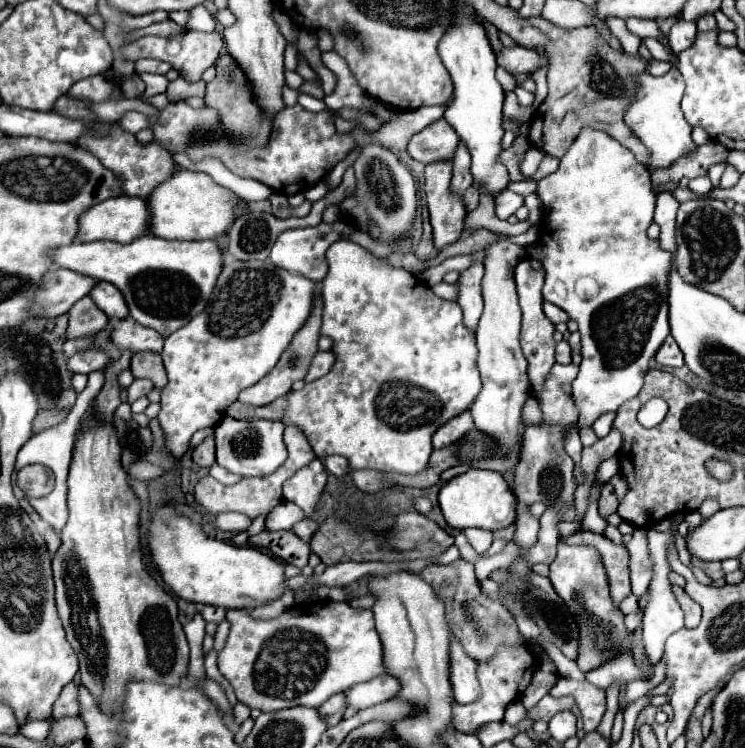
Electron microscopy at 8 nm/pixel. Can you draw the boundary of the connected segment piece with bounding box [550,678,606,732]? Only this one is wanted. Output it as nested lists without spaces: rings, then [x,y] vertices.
[[[558,678],[556,686],[550,690],[550,696],[572,696],[580,706],[586,732],[596,730],[604,712],[606,712],[606,694],[600,688],[594,688],[590,682],[576,682]]]

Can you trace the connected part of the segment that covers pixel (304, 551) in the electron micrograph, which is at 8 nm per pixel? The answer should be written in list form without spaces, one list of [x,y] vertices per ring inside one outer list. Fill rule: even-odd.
[[[262,532],[258,536],[250,536],[250,544],[256,548],[270,550],[276,558],[280,558],[286,564],[292,564],[296,568],[304,568],[308,564],[310,546],[300,540],[294,532]]]

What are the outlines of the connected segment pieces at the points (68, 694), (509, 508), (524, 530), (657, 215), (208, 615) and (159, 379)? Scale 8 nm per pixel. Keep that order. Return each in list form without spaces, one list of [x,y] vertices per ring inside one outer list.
[[[70,682],[62,688],[62,694],[54,702],[54,718],[66,718],[66,716],[78,716],[78,702],[76,702],[76,684]]]
[[[468,470],[456,478],[452,478],[438,496],[442,514],[446,522],[456,530],[466,528],[484,528],[484,530],[500,530],[514,524],[516,516],[516,496],[508,486],[506,478],[494,470]]]
[[[518,504],[518,518],[516,518],[514,526],[516,526],[514,542],[518,542],[522,548],[528,548],[528,546],[532,546],[536,542],[540,522],[534,516],[530,516],[526,504]]]
[[[660,192],[656,196],[656,206],[653,221],[662,228],[660,232],[660,246],[664,250],[670,250],[674,254],[674,224],[676,224],[676,212],[680,202],[670,192]]]
[[[205,605],[201,609],[201,614],[206,622],[219,624],[226,617],[226,609],[222,607]]]
[[[154,352],[134,354],[130,366],[132,366],[134,378],[148,378],[148,380],[152,380],[154,386],[160,388],[160,390],[162,390],[162,388],[166,386],[166,382],[168,382],[160,354],[154,354]]]

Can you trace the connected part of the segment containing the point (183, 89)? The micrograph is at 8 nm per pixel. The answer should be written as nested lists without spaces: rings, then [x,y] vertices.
[[[181,76],[171,81],[166,90],[166,95],[170,98],[170,102],[188,100],[192,96],[204,98],[204,94],[206,94],[206,82],[204,80],[200,80],[200,82],[186,82]]]

